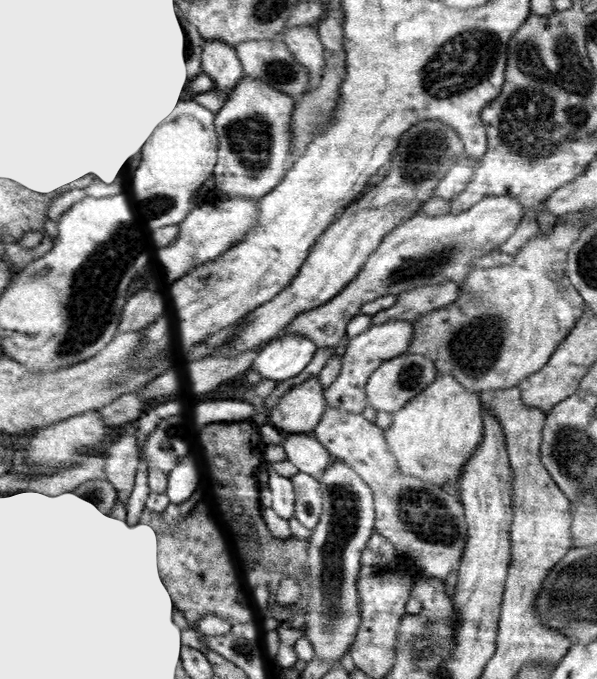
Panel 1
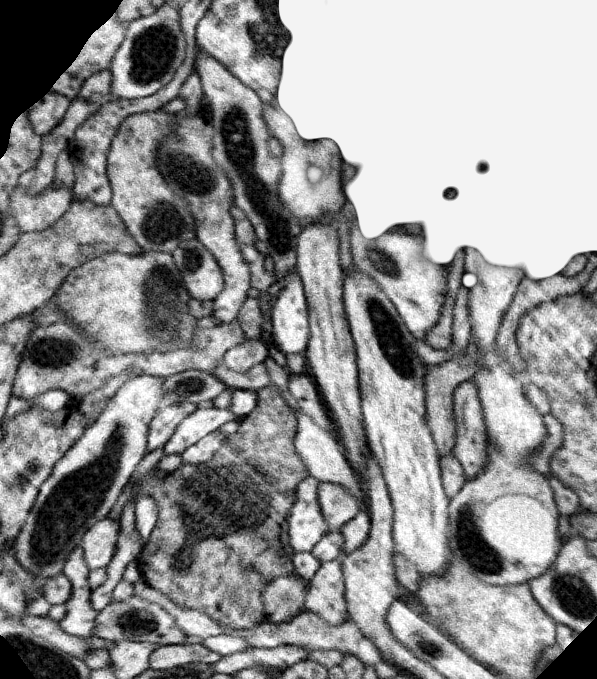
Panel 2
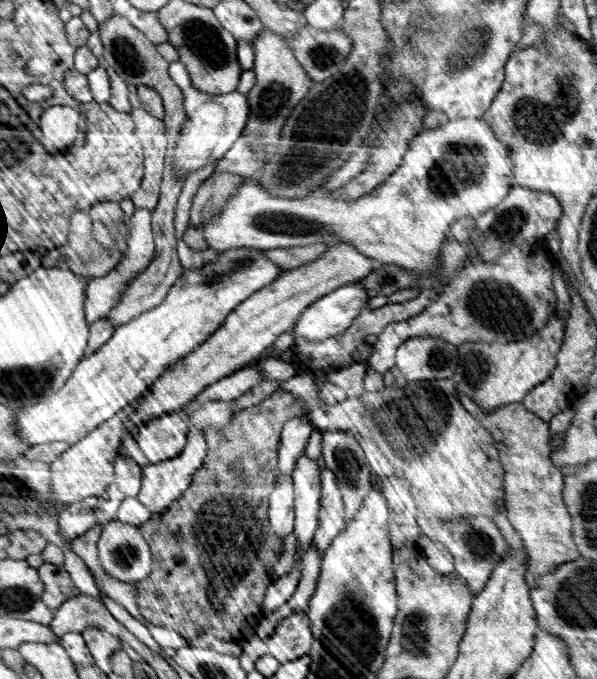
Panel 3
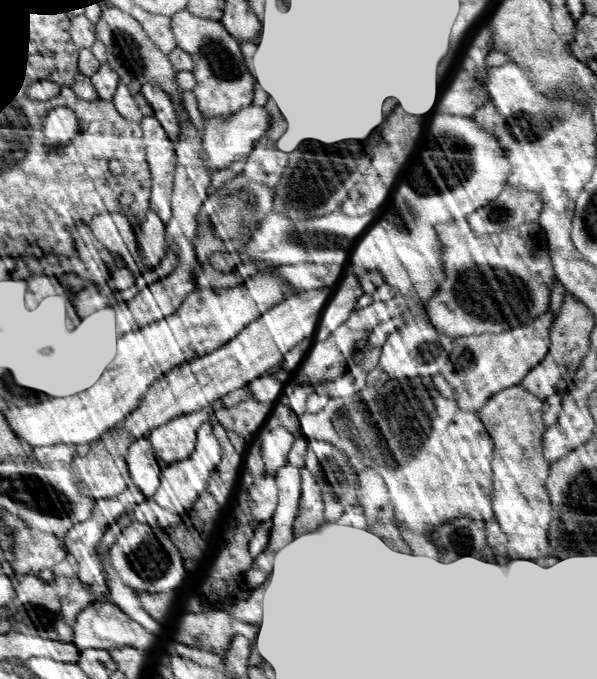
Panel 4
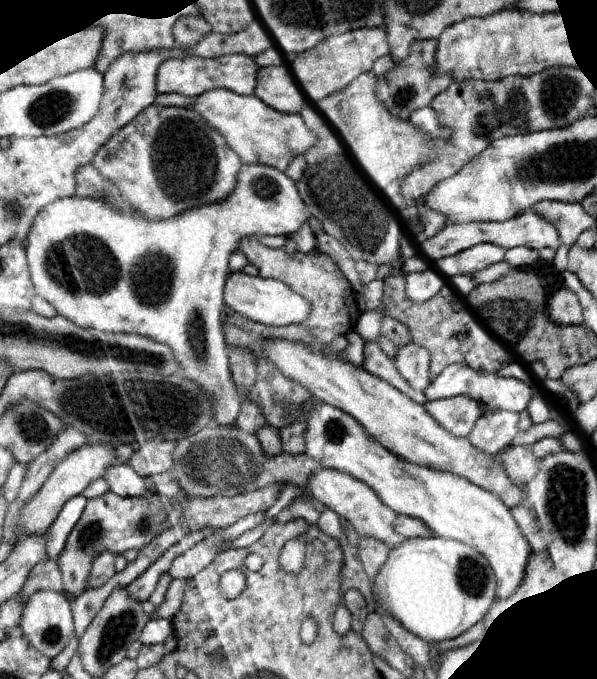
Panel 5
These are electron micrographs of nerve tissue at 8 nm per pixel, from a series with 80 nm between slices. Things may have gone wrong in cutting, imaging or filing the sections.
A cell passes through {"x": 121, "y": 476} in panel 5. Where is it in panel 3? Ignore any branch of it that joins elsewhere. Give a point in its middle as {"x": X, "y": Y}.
{"x": 212, "y": 125}

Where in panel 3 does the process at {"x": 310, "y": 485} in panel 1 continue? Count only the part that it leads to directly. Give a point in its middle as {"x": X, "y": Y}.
{"x": 332, "y": 522}

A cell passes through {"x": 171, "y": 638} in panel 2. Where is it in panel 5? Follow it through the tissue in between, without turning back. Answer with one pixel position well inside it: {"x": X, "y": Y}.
{"x": 590, "y": 265}

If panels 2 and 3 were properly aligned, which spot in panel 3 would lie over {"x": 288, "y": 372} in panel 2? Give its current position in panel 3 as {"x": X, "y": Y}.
{"x": 282, "y": 370}

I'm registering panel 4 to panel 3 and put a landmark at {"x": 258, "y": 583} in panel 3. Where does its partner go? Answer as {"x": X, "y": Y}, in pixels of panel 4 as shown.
{"x": 245, "y": 553}

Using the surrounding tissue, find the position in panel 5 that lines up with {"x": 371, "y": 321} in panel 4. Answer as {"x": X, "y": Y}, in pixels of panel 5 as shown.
{"x": 266, "y": 256}

